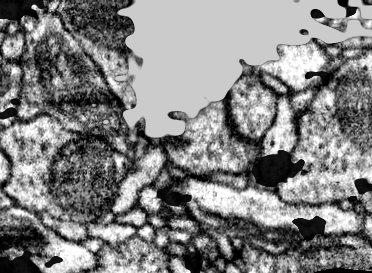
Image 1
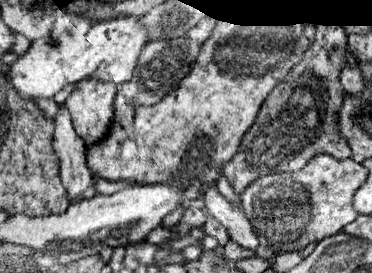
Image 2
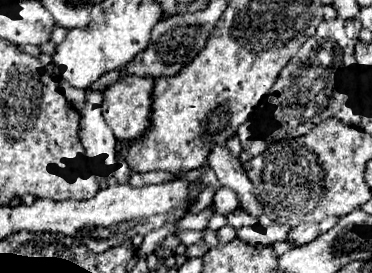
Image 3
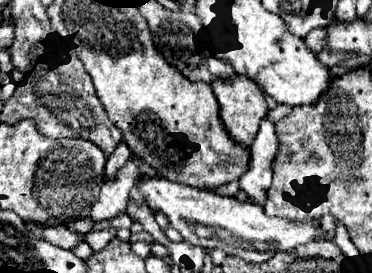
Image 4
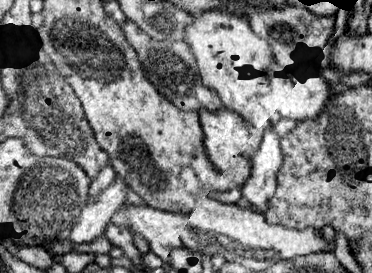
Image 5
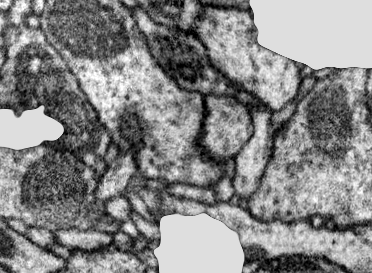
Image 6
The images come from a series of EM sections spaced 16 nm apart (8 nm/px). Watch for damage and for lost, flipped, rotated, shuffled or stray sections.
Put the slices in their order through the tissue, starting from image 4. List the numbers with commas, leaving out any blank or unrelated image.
4, 5, 2, 1, 3, 6

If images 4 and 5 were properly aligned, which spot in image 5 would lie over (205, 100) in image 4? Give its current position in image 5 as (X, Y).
(192, 128)

